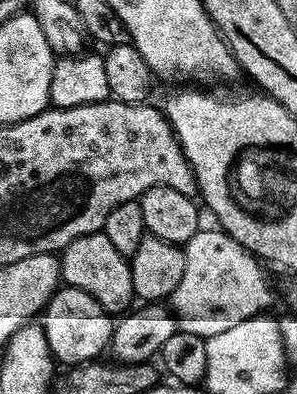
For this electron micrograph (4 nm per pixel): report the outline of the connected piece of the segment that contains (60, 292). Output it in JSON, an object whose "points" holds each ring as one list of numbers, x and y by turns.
{"points":[[59,286,44,308,40,325,48,337,50,353,62,365,93,363,102,350,111,346,115,320,88,293,75,287]]}

